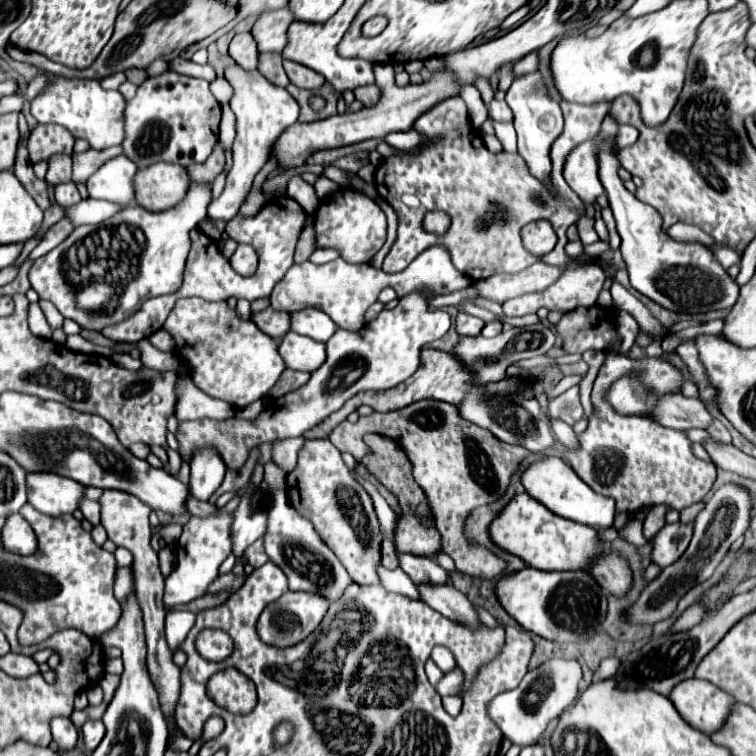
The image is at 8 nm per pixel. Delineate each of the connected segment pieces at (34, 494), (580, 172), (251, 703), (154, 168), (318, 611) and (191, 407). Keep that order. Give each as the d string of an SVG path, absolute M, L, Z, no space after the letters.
M28 474L28 502L42 514L74 514L86 498L86 486L58 474Z
M610 114L604 118L602 130L596 136L596 140L588 140L582 142L580 146L576 146L564 164L564 180L568 182L568 186L586 202L586 214L592 218L595 215L595 209L592 208L592 202L604 194L604 186L598 178L598 146L604 140L614 138L618 132L616 124L610 120Z
M236 668L216 672L208 680L206 692L212 702L216 702L232 714L248 714L256 706L254 682Z
M152 164L150 168L142 168L134 178L136 202L152 212L170 210L174 204L178 204L182 200L182 196L186 196L190 182L192 180L190 180L186 168L182 168L180 164Z
M286 592L282 598L272 602L270 606L264 608L260 620L258 620L258 636L262 642L276 646L276 648L288 648L304 638L308 638L322 622L328 610L328 600L324 600L318 594L310 592Z
M181 374L178 377L178 404L176 404L176 418L178 420L228 420L236 416L234 408L218 398L206 396L193 383L191 376Z

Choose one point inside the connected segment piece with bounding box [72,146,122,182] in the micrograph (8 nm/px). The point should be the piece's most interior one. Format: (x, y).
(85, 164)

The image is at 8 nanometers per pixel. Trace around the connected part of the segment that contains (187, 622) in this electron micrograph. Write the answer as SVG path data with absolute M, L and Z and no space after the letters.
M176 610L166 614L166 640L172 652L176 652L180 644L186 640L194 622L196 622L196 614L188 610Z

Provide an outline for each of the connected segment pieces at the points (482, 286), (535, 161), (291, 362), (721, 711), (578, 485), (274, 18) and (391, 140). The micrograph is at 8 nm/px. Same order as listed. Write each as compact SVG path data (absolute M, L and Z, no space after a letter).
M538 260L536 264L518 274L494 274L488 276L486 280L476 280L474 288L478 290L480 298L502 304L514 296L544 290L554 280L558 280L558 276L560 276L558 268L552 268Z
M540 72L526 74L522 78L516 78L512 86L506 92L506 102L514 112L514 128L518 132L518 152L526 160L530 172L542 180L548 182L550 176L550 146L560 136L564 126L564 116L560 110L560 104L550 96L544 78Z
M292 330L282 338L278 352L282 354L286 366L292 370L314 372L326 360L326 346L322 342L310 340L308 336L300 336Z
M698 678L678 684L670 694L670 700L690 726L706 734L718 732L736 706L734 696Z
M546 456L546 458L534 462L532 466L528 466L522 474L522 484L530 496L534 496L550 512L554 512L562 518L582 522L582 524L588 524L588 526L594 526L600 530L610 528L614 522L614 514L616 514L614 498L594 492L584 480L578 478L578 474L572 470L570 464L566 464L564 460L560 460L556 456Z
M288 8L282 10L274 10L274 12L264 12L254 28L252 28L252 36L258 42L258 50L260 52L280 52L286 48L288 44L288 26L294 22L294 14Z
M406 130L406 132L390 132L384 138L386 144L390 144L396 150L412 150L416 144L422 142L422 136L414 130Z

